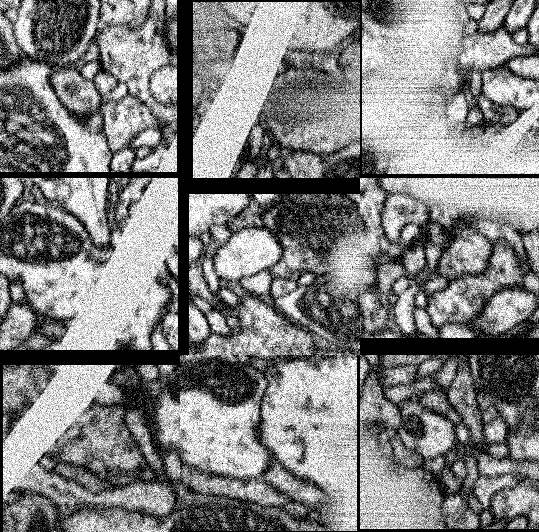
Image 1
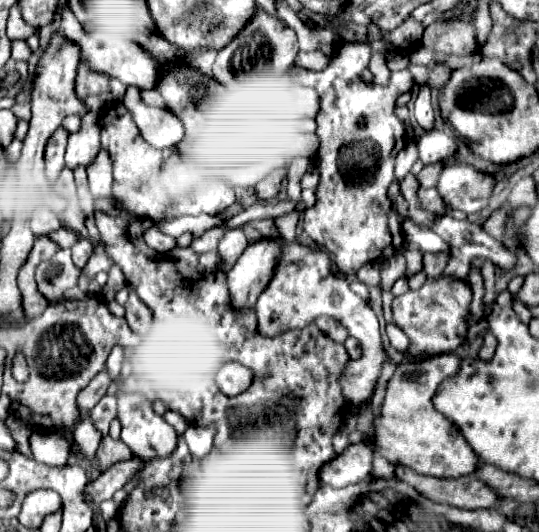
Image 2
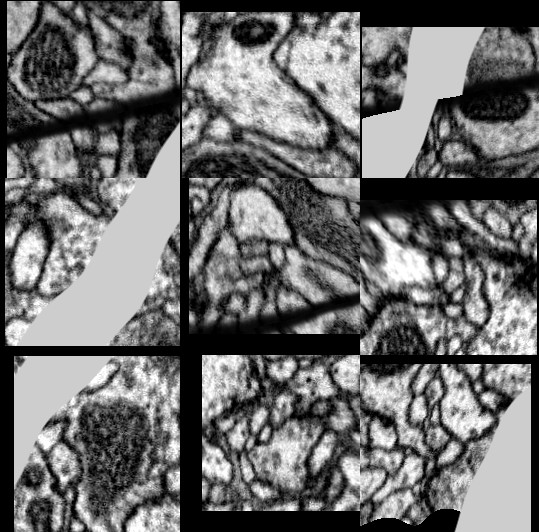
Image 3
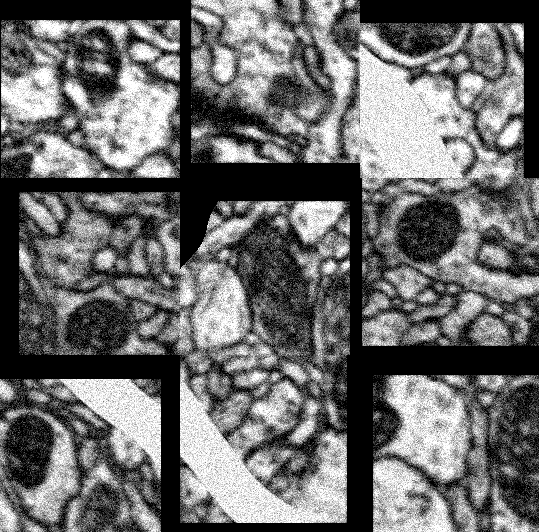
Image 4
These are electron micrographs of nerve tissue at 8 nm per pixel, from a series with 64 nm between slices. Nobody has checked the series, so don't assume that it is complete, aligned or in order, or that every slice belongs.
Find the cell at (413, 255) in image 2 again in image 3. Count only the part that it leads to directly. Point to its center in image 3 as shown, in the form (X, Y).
(260, 416)

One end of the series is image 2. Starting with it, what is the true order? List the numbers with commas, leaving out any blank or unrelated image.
2, 3, 4, 1

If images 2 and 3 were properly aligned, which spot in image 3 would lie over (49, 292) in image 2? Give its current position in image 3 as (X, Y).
(378, 287)

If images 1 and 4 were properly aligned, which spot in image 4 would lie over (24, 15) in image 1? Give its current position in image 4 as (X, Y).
(243, 346)

